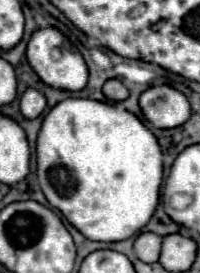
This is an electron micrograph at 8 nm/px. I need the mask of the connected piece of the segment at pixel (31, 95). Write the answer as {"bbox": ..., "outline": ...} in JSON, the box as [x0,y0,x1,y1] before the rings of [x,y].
{"bbox":[21,88,47,118],"outline":[[[27,88],[21,96],[21,112],[25,118],[37,118],[43,110],[45,110],[47,102],[45,102],[45,96],[35,90],[35,88]]]}

